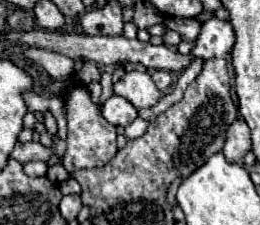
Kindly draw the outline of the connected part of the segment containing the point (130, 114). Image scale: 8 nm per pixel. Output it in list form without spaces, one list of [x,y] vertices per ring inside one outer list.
[[[112,95],[104,105],[102,105],[102,115],[106,117],[106,121],[110,121],[114,127],[126,127],[130,125],[136,117],[138,117],[138,111],[134,109],[132,103],[128,103],[126,99],[118,97],[118,95]]]

